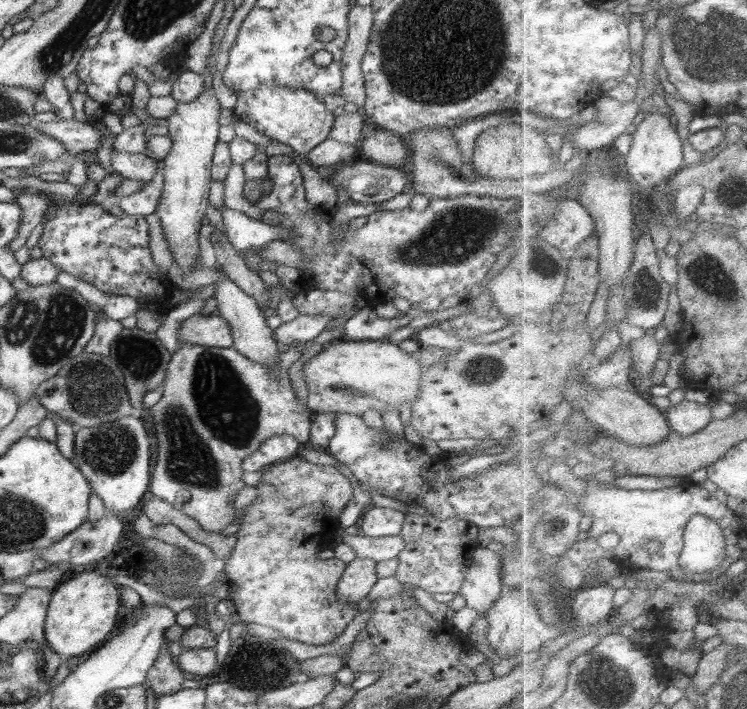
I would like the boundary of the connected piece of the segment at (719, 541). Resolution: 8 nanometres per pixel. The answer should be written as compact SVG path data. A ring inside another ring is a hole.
M696 515L688 523L685 549L680 558L687 577L717 570L728 559L728 540L720 522Z

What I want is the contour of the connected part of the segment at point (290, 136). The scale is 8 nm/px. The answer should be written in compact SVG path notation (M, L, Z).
M262 86L239 93L233 110L236 118L253 125L258 132L303 154L330 137L336 120L329 100L318 98L308 90L294 90L288 86Z

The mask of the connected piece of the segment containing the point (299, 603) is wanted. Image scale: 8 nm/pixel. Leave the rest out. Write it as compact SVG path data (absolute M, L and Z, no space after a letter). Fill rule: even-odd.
M297 456L272 464L261 474L262 480L255 487L258 495L238 515L240 529L236 532L236 545L223 570L230 579L229 584L234 584L236 588L232 591L230 600L244 623L280 630L284 638L292 638L304 644L330 644L359 614L358 603L340 602L336 595L338 582L347 564L337 558L322 560L316 554L326 549L334 536L341 536L344 528L340 525L338 516L353 497L351 482L334 466L311 464Z

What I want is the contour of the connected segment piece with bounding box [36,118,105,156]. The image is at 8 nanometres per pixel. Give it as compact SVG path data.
M75 118L70 120L40 122L36 124L46 136L52 136L64 144L71 156L88 150L97 150L104 134L88 122L80 122Z

